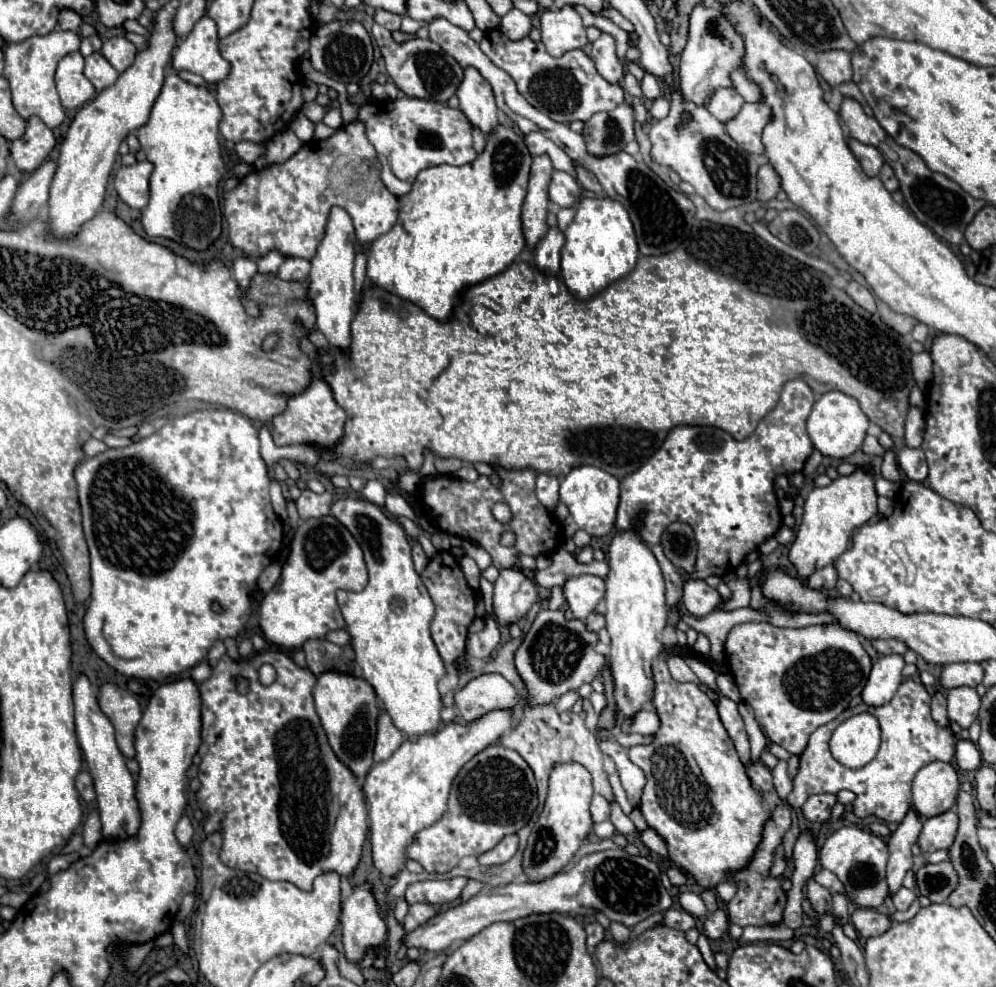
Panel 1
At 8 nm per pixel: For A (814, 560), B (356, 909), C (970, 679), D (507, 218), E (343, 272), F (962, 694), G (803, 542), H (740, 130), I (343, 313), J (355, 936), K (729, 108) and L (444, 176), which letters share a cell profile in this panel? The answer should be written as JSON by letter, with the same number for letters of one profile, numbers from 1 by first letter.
{"A":1,"B":2,"C":3,"D":4,"E":5,"F":6,"G":1,"H":7,"I":5,"J":2,"K":8,"L":4}

